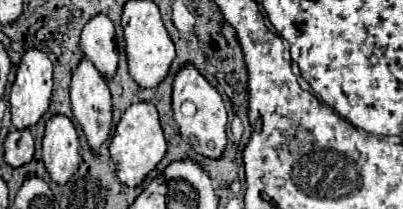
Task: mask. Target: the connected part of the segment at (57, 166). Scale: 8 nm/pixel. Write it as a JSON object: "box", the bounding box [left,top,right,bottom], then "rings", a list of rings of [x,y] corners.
{"box":[43,116,79,184],"rings":[[[51,116],[45,124],[43,162],[53,182],[65,184],[79,168],[79,136],[67,116]]]}

